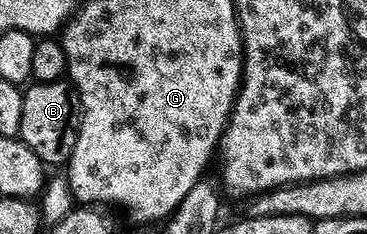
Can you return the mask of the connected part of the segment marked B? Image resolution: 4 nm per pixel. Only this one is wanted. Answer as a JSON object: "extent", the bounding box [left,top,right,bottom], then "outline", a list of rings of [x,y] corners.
{"extent":[17,78,82,165],"outline":[[[69,78],[57,79],[56,81],[44,81],[43,83],[31,82],[29,86],[22,91],[22,104],[20,105],[20,129],[18,130],[17,138],[24,141],[24,145],[28,145],[28,149],[32,149],[32,153],[36,153],[36,157],[40,157],[40,161],[47,165],[53,165],[53,163],[62,163],[61,165],[69,164],[70,154],[72,149],[76,149],[76,137],[78,136],[78,130],[82,124],[82,102],[78,96],[78,90],[75,89],[73,83]]]}

